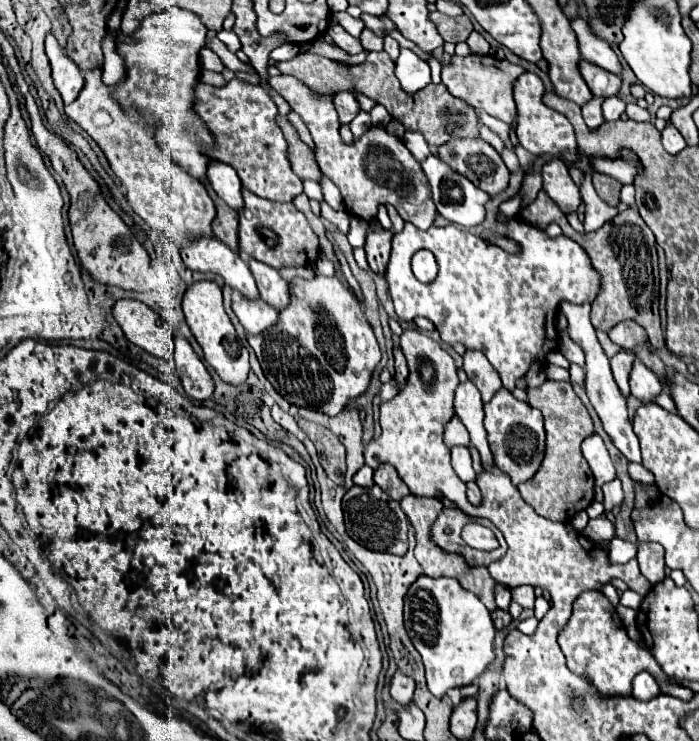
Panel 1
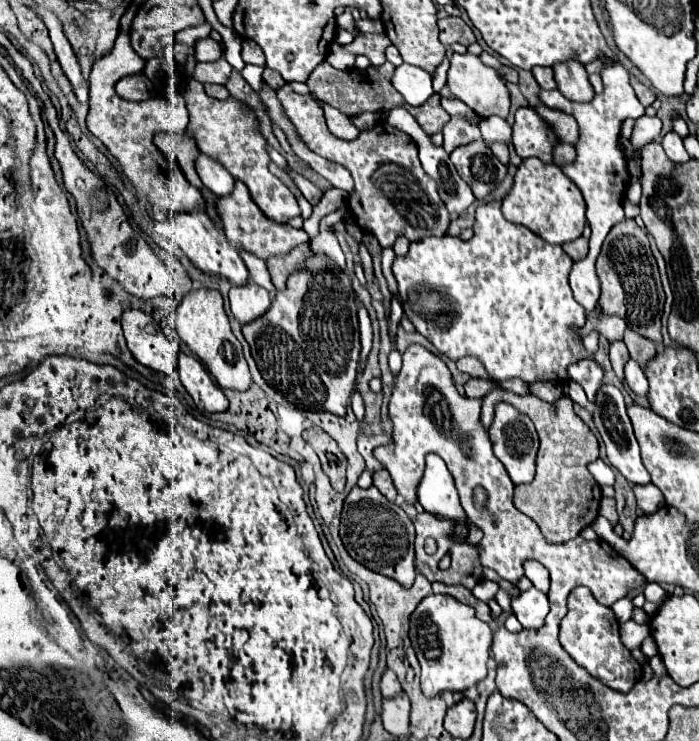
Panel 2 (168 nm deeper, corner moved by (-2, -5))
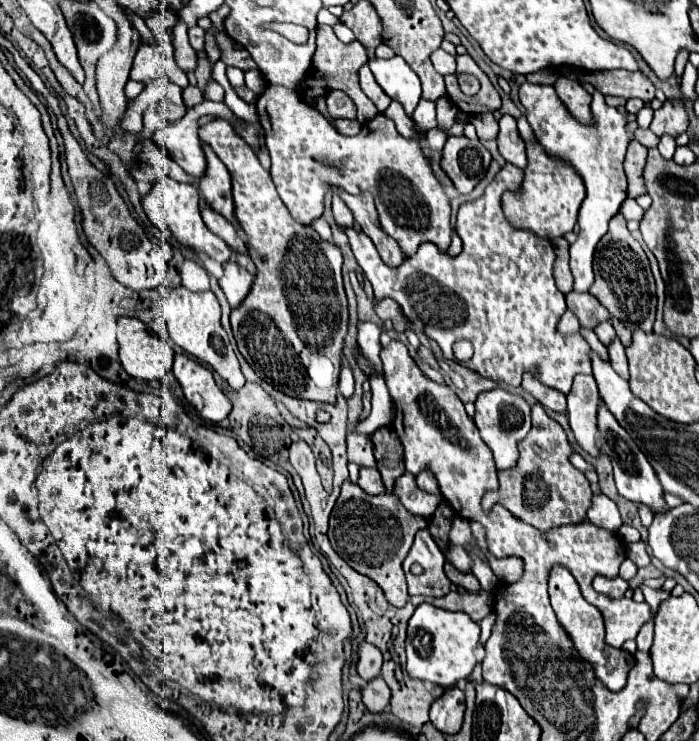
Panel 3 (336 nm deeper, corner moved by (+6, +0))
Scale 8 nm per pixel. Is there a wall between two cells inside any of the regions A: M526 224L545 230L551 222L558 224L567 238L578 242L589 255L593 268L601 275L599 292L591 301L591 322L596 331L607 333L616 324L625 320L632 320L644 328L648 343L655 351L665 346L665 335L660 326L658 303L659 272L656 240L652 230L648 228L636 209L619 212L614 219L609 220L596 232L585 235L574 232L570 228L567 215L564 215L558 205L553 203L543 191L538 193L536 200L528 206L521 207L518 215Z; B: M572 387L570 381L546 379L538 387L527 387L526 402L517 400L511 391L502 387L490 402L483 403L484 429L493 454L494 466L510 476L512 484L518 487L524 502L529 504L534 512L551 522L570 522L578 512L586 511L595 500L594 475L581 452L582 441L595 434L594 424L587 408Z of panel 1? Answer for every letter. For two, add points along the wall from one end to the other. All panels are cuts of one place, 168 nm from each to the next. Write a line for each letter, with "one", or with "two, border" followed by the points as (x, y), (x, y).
A: one
B: two, border (525, 402), (535, 407), (542, 414), (545, 446), (543, 458), (537, 469), (518, 486)

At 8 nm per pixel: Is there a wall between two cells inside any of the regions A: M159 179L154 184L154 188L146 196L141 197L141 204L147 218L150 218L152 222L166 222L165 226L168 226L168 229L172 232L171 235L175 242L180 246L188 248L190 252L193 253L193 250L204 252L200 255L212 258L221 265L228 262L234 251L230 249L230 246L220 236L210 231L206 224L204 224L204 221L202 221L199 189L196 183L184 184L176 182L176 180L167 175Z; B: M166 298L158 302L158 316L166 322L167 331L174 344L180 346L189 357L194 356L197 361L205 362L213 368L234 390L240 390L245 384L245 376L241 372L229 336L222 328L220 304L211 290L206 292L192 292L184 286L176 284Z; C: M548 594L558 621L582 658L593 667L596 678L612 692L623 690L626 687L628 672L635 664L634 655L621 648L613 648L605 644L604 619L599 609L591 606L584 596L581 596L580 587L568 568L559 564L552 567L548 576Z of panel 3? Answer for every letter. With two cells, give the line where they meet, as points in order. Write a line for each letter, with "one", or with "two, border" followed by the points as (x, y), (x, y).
A: one
B: one
C: one

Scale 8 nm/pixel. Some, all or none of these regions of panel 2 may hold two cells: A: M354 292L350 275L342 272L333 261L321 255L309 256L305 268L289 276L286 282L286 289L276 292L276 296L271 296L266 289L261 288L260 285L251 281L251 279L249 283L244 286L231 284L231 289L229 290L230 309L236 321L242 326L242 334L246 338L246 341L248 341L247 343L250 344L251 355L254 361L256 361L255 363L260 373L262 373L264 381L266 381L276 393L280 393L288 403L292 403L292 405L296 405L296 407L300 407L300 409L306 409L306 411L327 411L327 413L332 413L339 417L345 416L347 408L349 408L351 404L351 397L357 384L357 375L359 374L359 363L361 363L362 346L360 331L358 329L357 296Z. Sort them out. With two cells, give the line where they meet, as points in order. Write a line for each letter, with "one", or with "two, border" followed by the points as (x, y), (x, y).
A: two, border (273, 296), (270, 307), (262, 316), (242, 326)

